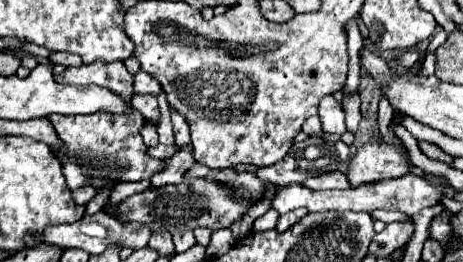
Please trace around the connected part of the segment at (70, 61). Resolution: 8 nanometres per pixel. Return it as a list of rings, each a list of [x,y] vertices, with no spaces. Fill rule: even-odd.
[[[51,52],[49,62],[53,64],[63,64],[63,66],[81,66],[81,58],[71,52]]]

